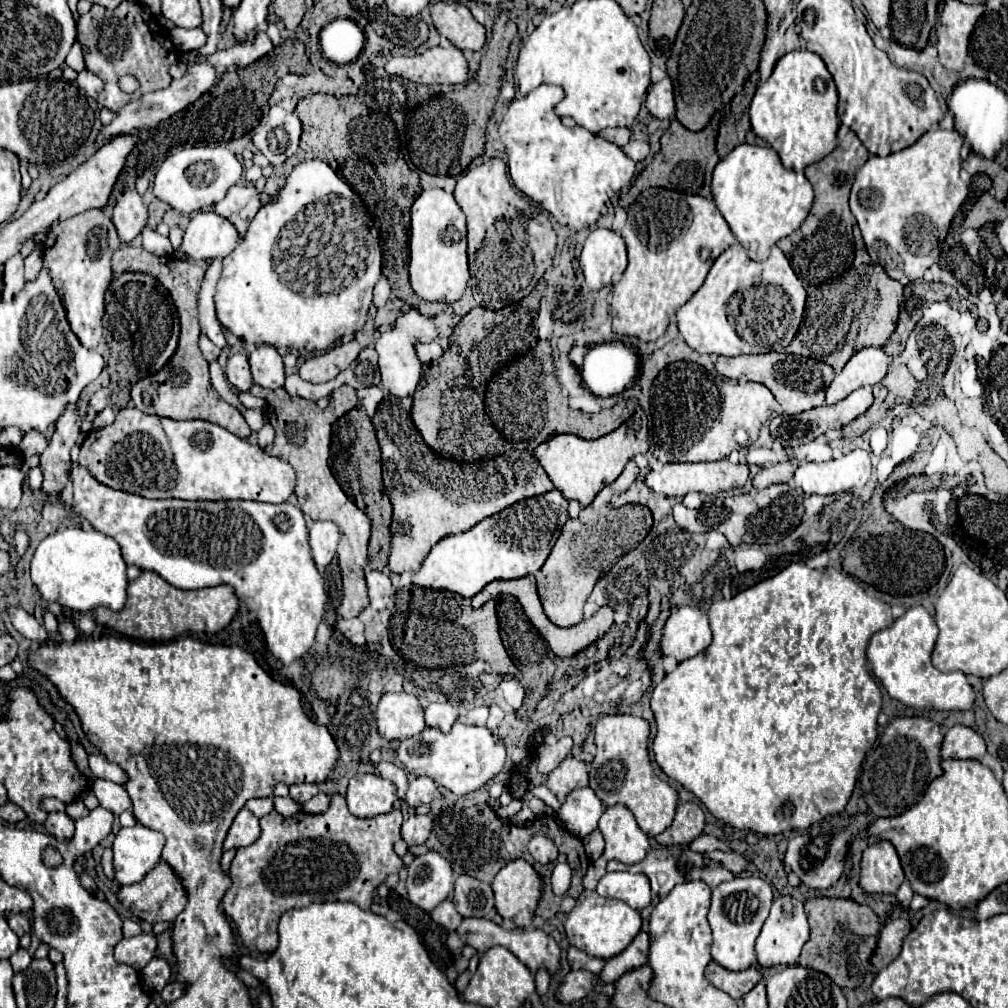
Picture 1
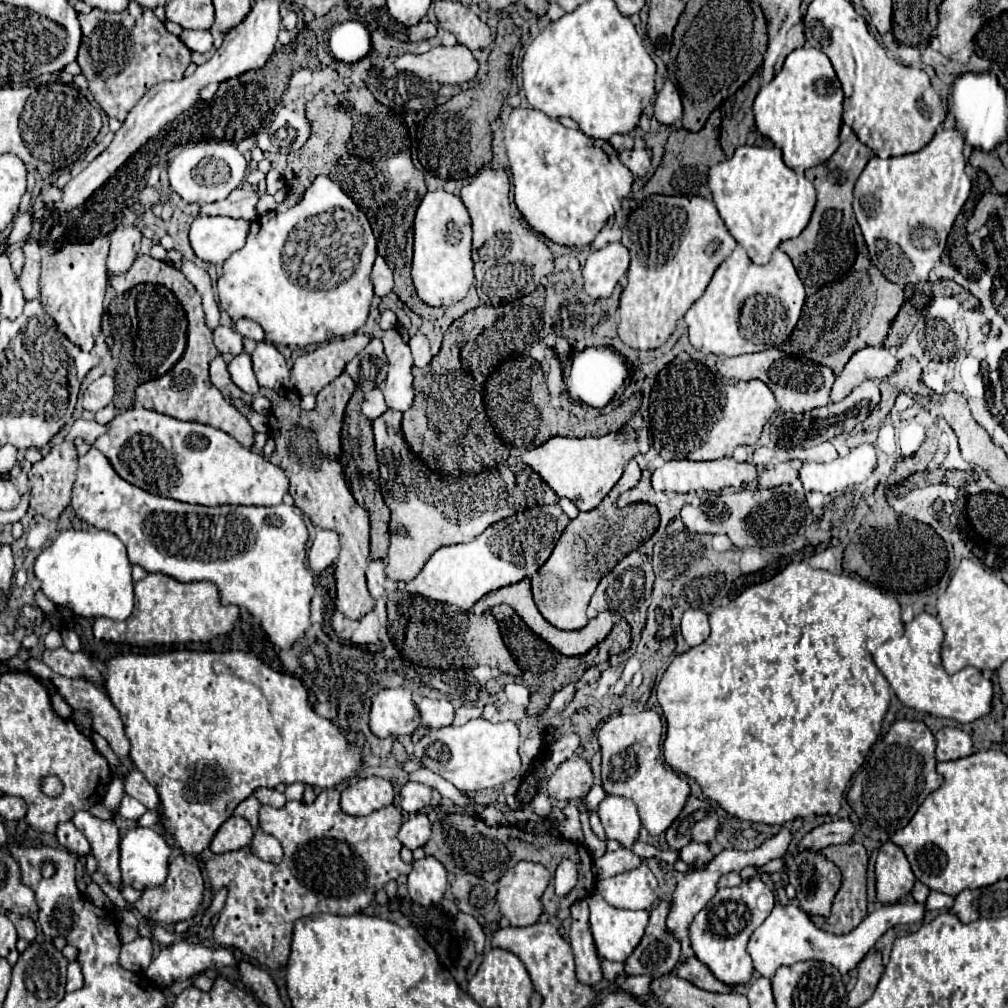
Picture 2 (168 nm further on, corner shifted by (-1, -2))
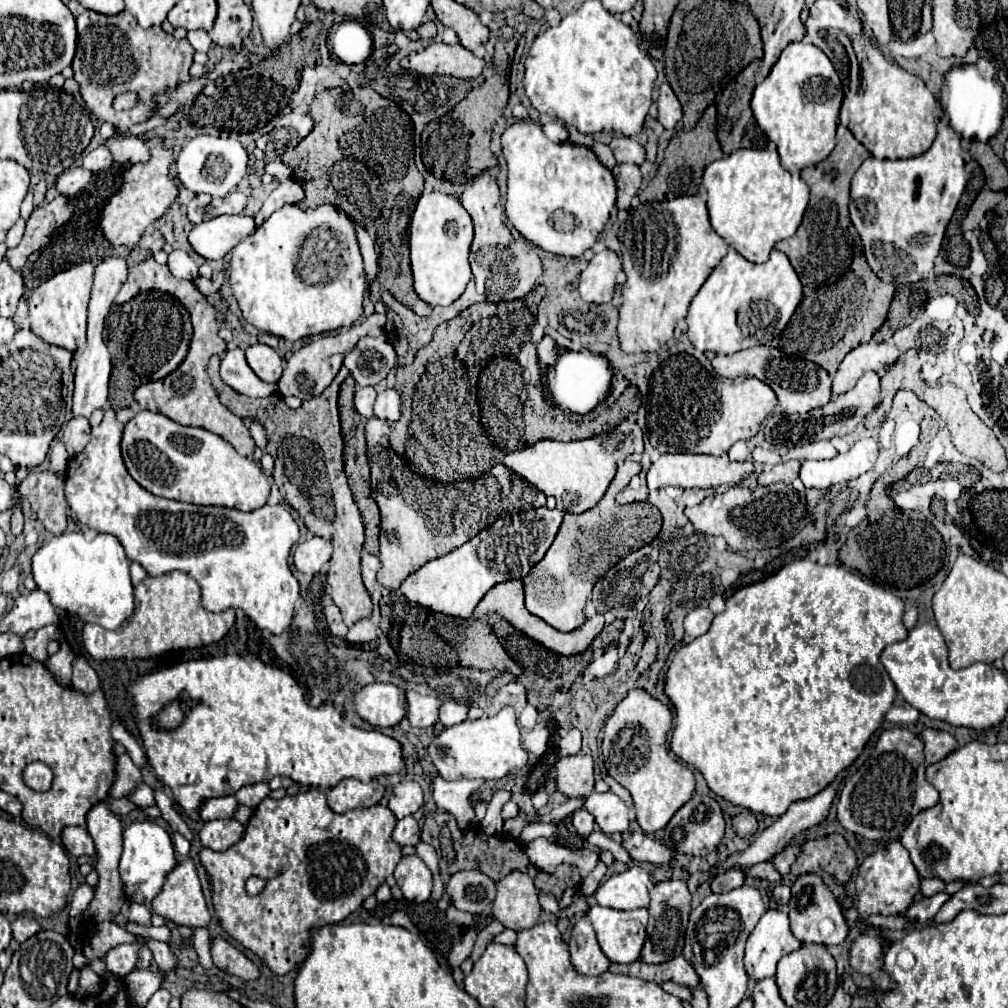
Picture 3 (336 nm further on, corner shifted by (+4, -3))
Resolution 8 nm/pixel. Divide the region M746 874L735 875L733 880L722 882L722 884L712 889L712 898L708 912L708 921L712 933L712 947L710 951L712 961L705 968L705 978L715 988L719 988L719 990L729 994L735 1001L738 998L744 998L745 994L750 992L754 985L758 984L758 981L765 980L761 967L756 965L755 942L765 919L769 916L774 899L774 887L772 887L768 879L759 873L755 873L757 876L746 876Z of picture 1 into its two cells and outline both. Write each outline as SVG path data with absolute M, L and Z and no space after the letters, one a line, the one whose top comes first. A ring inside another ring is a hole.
M755 873L757 876L746 876L746 874L735 875L733 880L722 882L722 884L712 889L712 898L708 912L708 921L712 933L711 959L719 966L722 966L722 968L735 972L747 970L747 968L756 965L755 942L765 919L769 916L774 899L774 887L772 887L768 879L759 873Z
M715 961L709 962L705 968L705 978L709 980L710 984L713 984L715 988L726 992L735 999L744 998L747 992L750 992L754 985L758 984L758 981L765 980L765 976L762 975L761 967L757 965L747 968L739 972L726 970L722 968Z

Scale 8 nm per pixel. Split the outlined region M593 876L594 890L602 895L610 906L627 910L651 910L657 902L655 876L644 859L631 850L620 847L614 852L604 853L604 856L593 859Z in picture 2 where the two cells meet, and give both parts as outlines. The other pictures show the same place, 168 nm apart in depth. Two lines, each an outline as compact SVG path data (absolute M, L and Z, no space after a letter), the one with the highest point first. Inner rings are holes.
M620 847L614 852L604 853L604 856L593 859L593 876L595 876L595 880L603 880L621 874L621 872L635 870L642 863L644 863L644 859L640 856Z
M644 862L635 870L594 880L594 890L610 906L627 910L651 910L658 897L655 881L652 870Z

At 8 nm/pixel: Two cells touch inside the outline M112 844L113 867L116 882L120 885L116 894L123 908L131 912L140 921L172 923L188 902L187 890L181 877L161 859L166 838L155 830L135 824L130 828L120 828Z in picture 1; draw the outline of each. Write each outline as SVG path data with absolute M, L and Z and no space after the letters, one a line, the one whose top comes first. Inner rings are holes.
M138 823L130 828L120 828L114 839L111 846L113 849L113 867L115 868L116 882L120 886L136 884L144 880L148 872L156 868L160 862L166 841L161 832L151 830L151 828Z
M160 859L156 868L148 872L141 882L120 886L116 898L123 908L141 919L140 921L149 922L151 925L155 922L172 923L188 902L187 890L182 884L181 877L163 859Z

